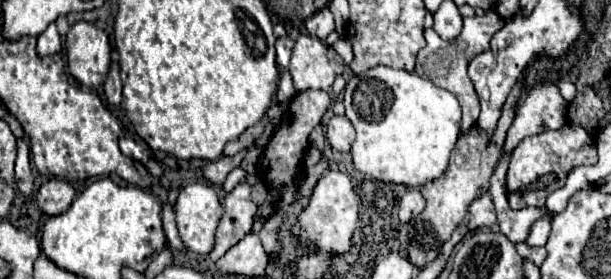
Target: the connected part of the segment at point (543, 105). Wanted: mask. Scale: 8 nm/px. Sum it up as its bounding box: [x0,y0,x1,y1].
[503,82,565,152]

